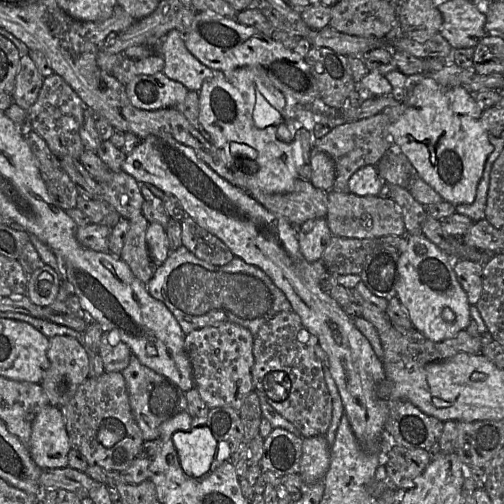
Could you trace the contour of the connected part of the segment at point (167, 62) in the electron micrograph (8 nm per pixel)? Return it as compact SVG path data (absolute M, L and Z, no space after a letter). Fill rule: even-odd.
M177 29L171 30L161 41L159 54L164 58L162 72L182 83L189 91L199 92L204 82L217 71L204 65L187 49L184 32Z

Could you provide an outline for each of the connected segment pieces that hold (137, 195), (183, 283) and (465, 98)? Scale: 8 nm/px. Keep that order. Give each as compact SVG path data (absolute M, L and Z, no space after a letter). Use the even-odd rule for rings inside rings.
M113 172L111 180L99 183L104 199L121 217L128 220L142 214L143 196L140 184L129 174Z
M184 246L171 251L165 262L155 268L154 274L146 287L153 298L168 307L186 335L206 326L231 322L245 327L254 336L261 326L277 313L292 311L286 295L260 268L245 262L237 256L234 256L226 265L216 266L199 259Z
M425 77L408 90L407 109L389 127L392 143L400 147L415 168L416 175L435 189L444 201L453 205L474 202L485 163L493 152L493 146L488 138L489 133L482 123L482 111L474 95L463 86L447 88L433 78Z

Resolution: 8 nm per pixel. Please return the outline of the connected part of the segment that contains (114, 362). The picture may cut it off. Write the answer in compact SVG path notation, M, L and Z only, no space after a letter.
M116 330L103 331L98 353L106 372L122 372L128 366L132 355Z

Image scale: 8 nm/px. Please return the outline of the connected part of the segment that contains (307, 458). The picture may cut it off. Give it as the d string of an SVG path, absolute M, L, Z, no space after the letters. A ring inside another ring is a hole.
M324 435L303 439L300 476L303 485L323 480L330 466L330 445Z

